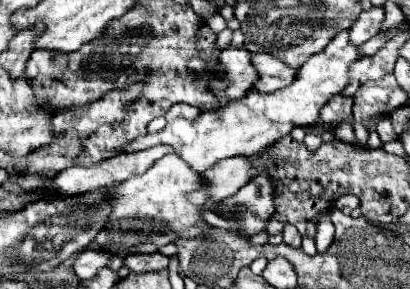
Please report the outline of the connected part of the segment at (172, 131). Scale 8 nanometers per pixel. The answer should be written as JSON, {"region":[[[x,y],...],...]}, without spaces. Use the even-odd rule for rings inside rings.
{"region":[[[349,29],[341,31],[319,55],[313,55],[311,59],[307,59],[307,63],[303,63],[291,85],[273,93],[259,93],[251,89],[239,101],[229,101],[217,111],[201,113],[193,121],[173,119],[165,125],[163,131],[135,139],[125,147],[125,151],[141,151],[159,143],[167,143],[199,173],[213,167],[225,157],[257,155],[263,149],[271,147],[271,143],[277,143],[283,135],[289,135],[291,129],[315,125],[319,121],[319,111],[323,109],[323,105],[347,87],[349,69],[359,59],[359,47],[349,41]]]}

